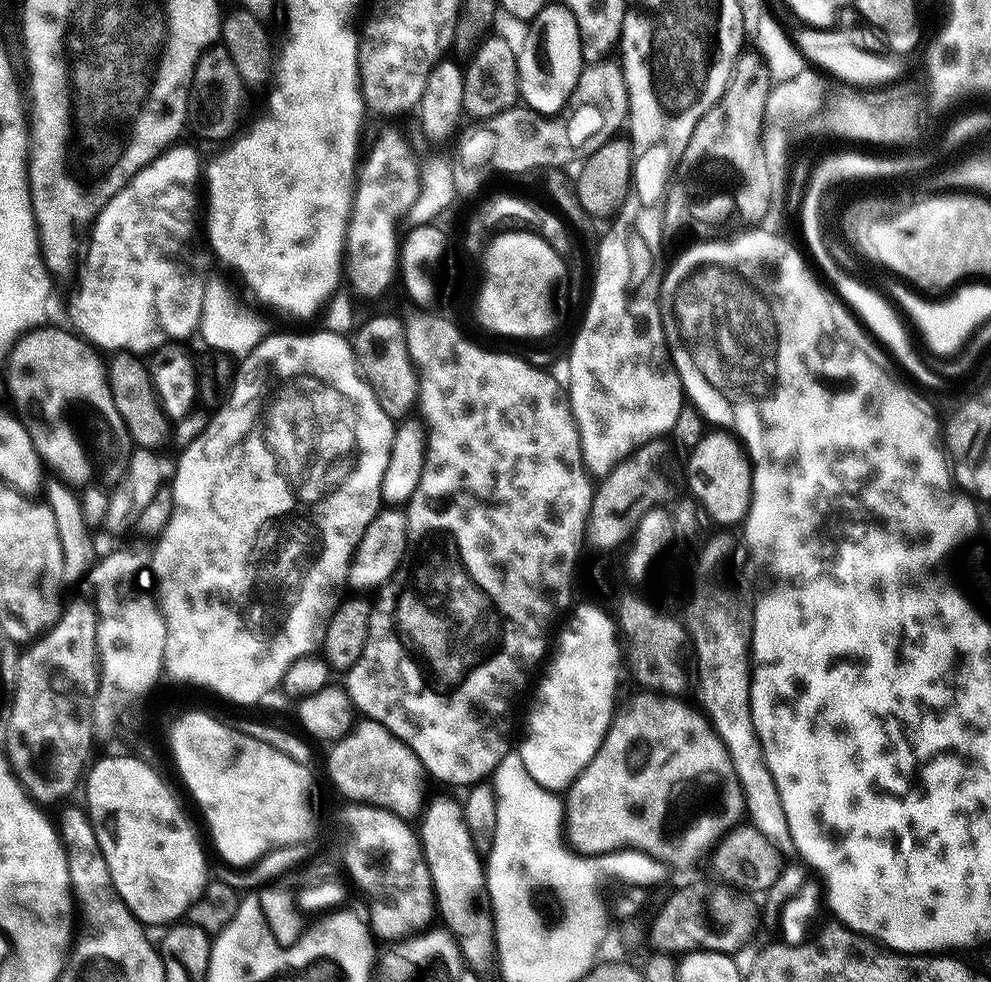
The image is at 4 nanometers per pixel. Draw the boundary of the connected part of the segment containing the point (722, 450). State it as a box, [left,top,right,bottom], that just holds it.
[688,431,752,525]

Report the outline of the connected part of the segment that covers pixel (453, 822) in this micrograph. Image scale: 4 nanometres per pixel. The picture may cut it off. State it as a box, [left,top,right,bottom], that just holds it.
[419,796,496,965]

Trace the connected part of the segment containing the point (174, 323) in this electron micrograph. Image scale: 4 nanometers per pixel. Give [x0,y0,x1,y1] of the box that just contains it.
[68,142,206,354]

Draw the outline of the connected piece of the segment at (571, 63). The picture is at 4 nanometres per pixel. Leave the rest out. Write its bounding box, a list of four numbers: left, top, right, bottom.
[516,2,586,116]

